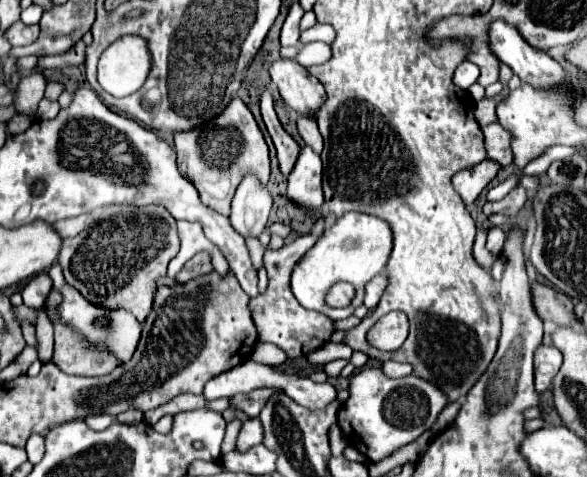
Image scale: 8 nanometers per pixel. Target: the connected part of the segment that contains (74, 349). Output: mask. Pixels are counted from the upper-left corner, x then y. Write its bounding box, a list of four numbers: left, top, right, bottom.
[45,288,119,376]

